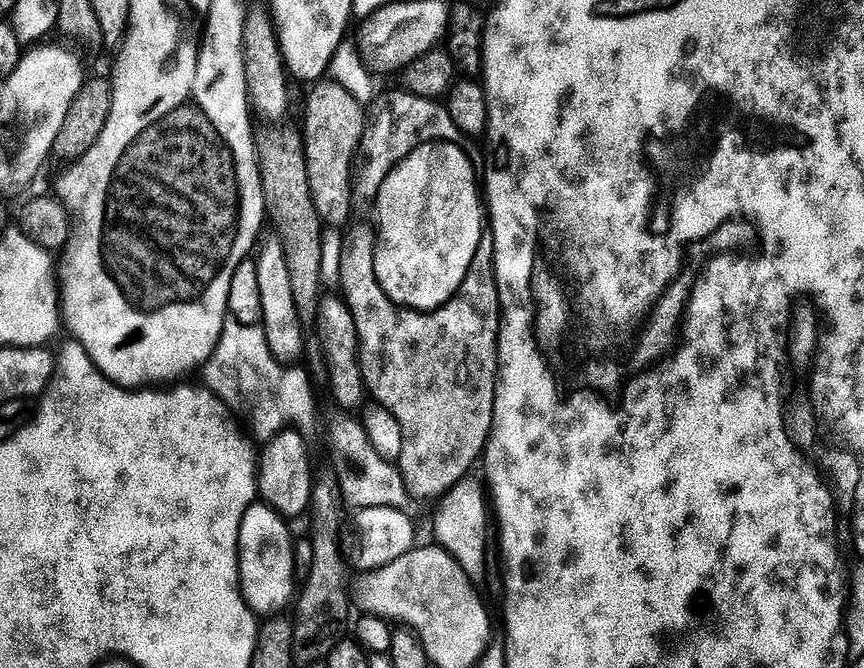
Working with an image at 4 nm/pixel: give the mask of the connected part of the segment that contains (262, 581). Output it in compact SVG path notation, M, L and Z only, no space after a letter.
M264 502L249 503L244 515L239 517L238 528L240 524L240 537L237 535L234 540L235 547L238 549L238 555L235 557L235 568L238 573L238 589L244 598L244 603L252 609L253 613L260 612L280 612L284 607L289 607L293 601L296 586L294 582L298 578L296 569L296 549L292 531L289 528L289 521L279 511L269 507Z

